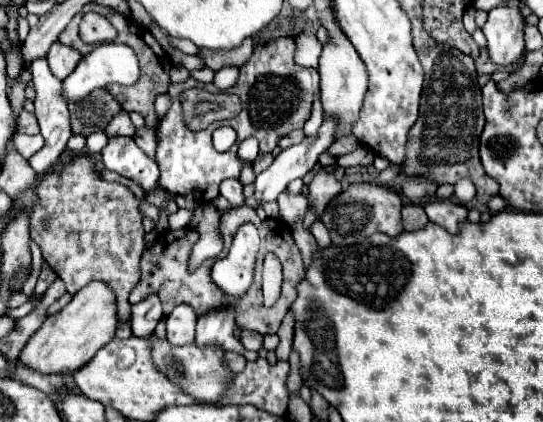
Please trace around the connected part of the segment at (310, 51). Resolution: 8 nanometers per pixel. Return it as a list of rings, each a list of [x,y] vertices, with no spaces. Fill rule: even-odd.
[[[296,34],[296,44],[298,44],[298,50],[296,50],[296,56],[294,60],[298,60],[298,64],[302,66],[318,66],[318,58],[320,58],[320,52],[322,52],[322,44],[316,40],[316,36],[308,36],[308,34]]]

